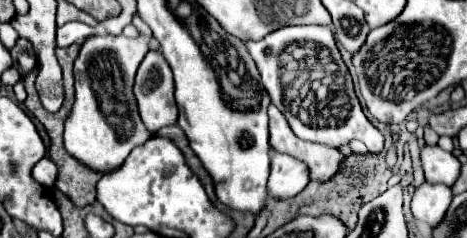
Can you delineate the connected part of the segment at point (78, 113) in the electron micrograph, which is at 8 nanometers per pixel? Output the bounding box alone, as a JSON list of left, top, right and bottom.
[65,19,151,173]

